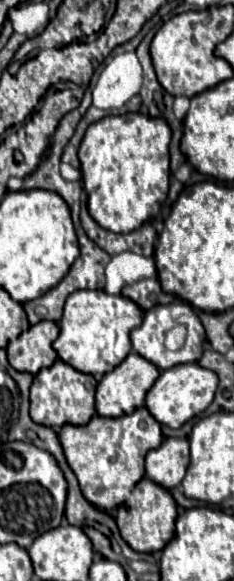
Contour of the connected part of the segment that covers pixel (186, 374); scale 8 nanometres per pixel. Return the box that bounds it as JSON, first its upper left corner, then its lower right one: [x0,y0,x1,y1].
[146,363,218,429]

